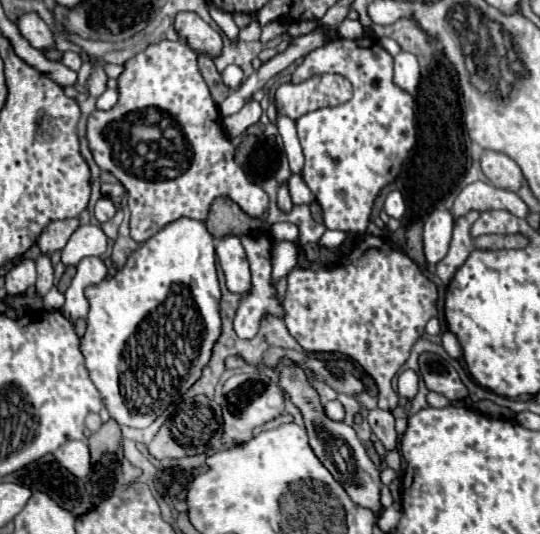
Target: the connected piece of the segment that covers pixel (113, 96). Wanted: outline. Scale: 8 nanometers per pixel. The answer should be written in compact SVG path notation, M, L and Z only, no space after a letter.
M107 89L107 91L97 99L97 107L99 107L101 111L109 111L109 109L113 109L113 107L117 105L117 99L119 99L117 91L115 91L115 89Z

